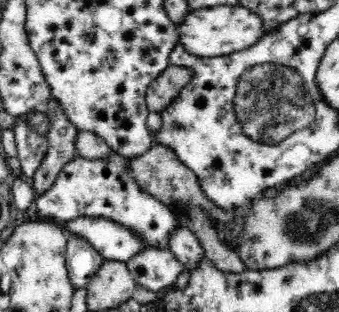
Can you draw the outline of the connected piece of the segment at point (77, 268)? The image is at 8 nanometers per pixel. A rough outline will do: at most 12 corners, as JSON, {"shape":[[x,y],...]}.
{"shape":[[67,233],[65,264],[85,289],[103,261],[88,241]]}

